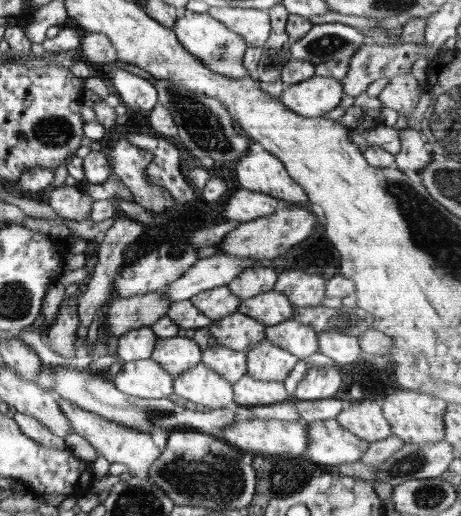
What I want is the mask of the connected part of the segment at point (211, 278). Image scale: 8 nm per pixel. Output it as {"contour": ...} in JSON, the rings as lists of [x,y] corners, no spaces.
{"contour":[[[221,253],[213,257],[206,257],[206,259],[199,259],[182,277],[173,281],[167,287],[167,290],[164,291],[165,296],[171,303],[178,300],[190,300],[191,297],[198,292],[214,289],[218,286],[227,286],[235,277],[238,277],[243,270],[256,266],[256,263],[262,264],[262,262],[257,262],[256,259],[238,259],[238,257],[230,257],[230,255],[222,255]]]}

